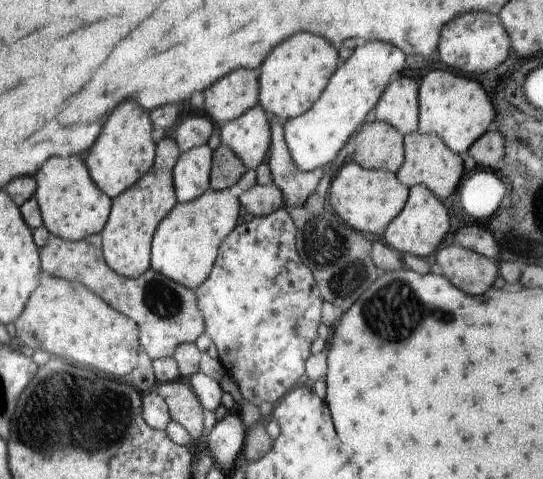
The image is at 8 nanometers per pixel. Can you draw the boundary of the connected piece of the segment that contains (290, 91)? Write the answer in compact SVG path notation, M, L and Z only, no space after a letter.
M298 33L282 41L262 63L259 74L259 104L274 118L292 119L302 115L318 101L339 65L339 53L336 53L336 49L326 39L312 33Z

